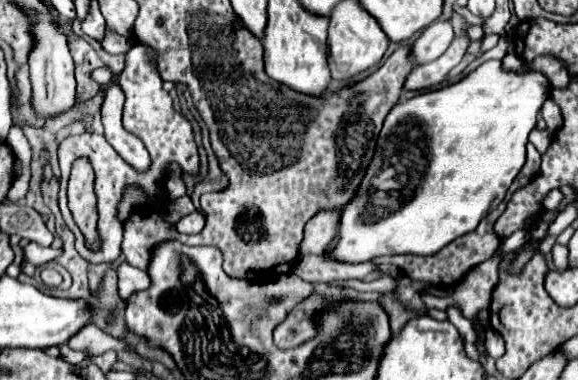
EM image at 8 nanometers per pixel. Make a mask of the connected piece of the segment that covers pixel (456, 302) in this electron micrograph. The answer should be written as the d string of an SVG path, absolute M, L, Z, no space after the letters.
M505 238L501 239L500 246L486 262L478 264L472 268L470 274L466 274L466 280L460 282L452 294L444 298L428 296L424 294L422 300L426 308L438 308L438 310L448 310L450 306L456 306L462 316L468 320L474 320L474 312L478 308L488 308L490 306L490 292L494 290L494 284L498 282L498 264L501 261L501 244Z

